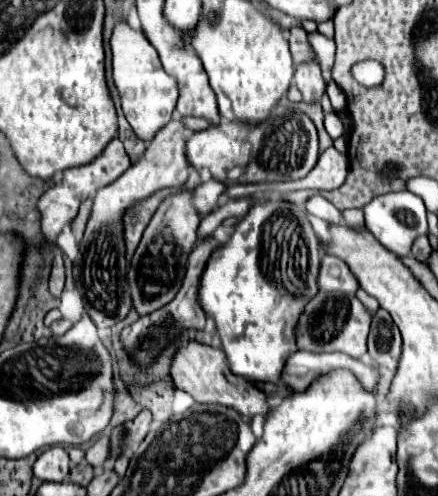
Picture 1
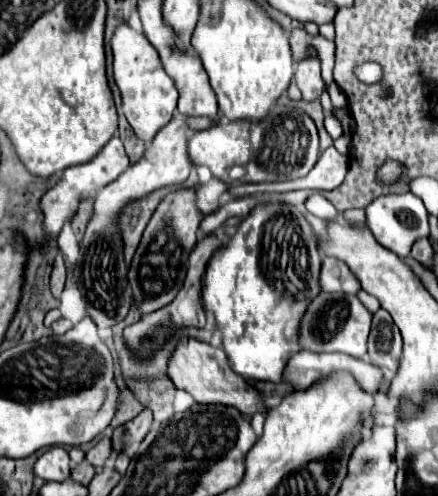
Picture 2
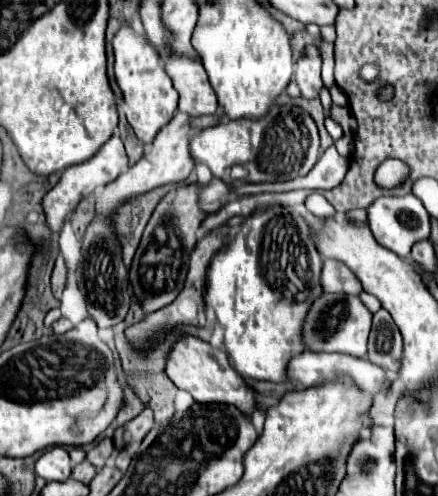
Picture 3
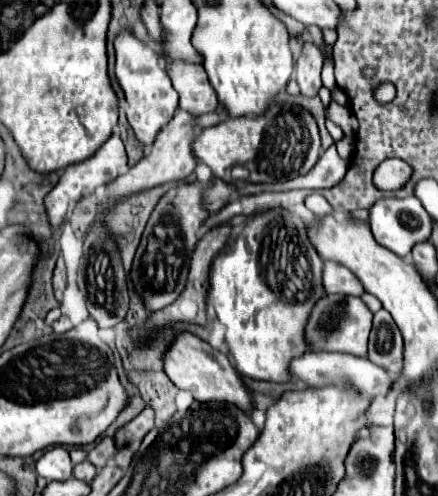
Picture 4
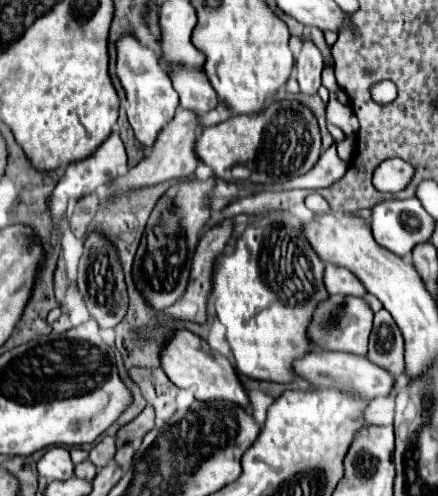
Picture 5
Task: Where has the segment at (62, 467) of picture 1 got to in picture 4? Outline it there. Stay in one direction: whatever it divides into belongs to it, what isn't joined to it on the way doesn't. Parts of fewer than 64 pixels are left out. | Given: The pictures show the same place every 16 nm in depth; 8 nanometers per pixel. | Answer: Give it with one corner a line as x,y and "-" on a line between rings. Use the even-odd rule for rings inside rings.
62,446
46,450
36,462
36,472
46,480
68,480
72,476
72,462
68,450

